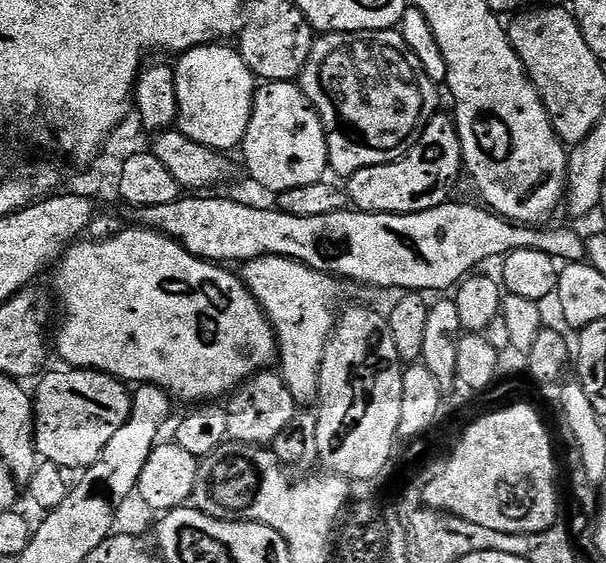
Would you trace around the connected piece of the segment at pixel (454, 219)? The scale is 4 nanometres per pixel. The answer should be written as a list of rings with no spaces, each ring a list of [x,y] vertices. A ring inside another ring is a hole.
[[[187,194],[165,206],[135,208],[134,223],[140,228],[152,228],[180,244],[186,252],[208,262],[222,262],[231,266],[234,260],[246,262],[262,256],[285,256],[296,260],[314,272],[325,272],[337,278],[353,280],[375,288],[399,288],[401,292],[439,292],[454,289],[475,266],[491,258],[500,259],[517,249],[540,250],[557,262],[582,263],[586,257],[586,241],[572,227],[540,228],[517,225],[495,213],[471,204],[459,204],[454,200],[427,211],[411,212],[409,215],[362,212],[359,209],[342,208],[317,218],[297,218],[280,212],[278,207],[254,208],[239,200],[222,200],[215,194]]]

